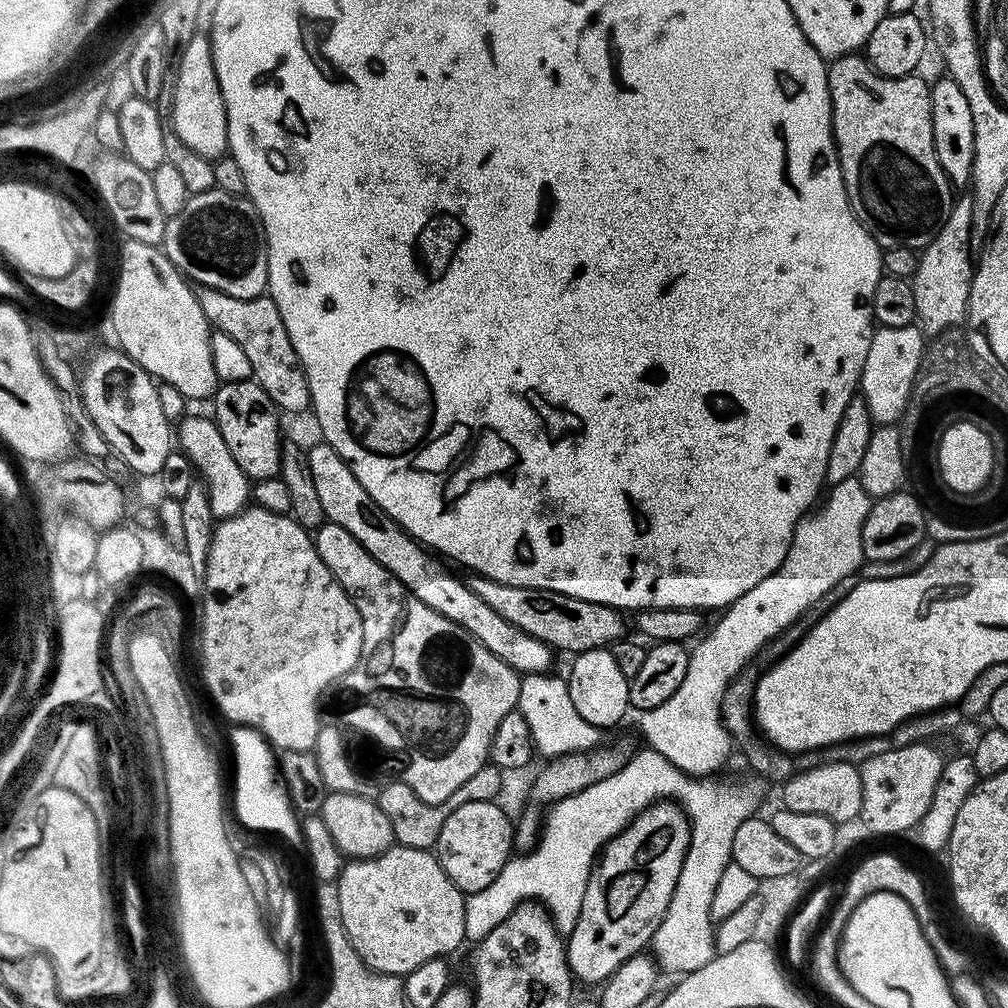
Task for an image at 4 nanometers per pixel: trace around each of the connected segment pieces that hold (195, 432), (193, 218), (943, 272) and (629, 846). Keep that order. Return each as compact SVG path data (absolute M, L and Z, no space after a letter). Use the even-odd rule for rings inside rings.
M191 416L179 421L178 448L185 452L184 456L193 469L197 473L202 472L200 474L209 489L211 512L215 519L236 516L249 503L252 494L250 479L242 472L238 462L230 458L230 450L226 450L226 441L222 438L215 419Z
M211 188L202 194L191 194L178 214L168 217L162 249L181 275L201 288L222 290L234 298L263 296L268 290L268 243L264 223L247 195L226 194L221 188Z
M961 193L954 201L938 234L921 251L918 266L911 279L917 321L925 335L937 336L957 327L968 314L969 290L975 272L974 257L969 253L973 222L971 193Z
M657 802L650 805L649 808L643 808L642 811L624 827L623 832L619 832L614 839L609 840L608 843L604 845L596 863L592 866L591 874L588 876L588 881L586 882L586 898L582 898L582 910L580 911L578 922L574 926L574 930L566 937L568 969L572 971L573 977L575 977L579 983L581 980L584 984L603 985L631 956L643 953L645 949L651 945L652 938L658 930L663 916L666 914L667 906L670 905L670 898L678 886L678 874L682 874L682 862L686 858L691 841L692 826L687 812L675 802Z

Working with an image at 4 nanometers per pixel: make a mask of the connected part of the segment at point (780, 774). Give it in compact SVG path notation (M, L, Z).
M777 638L771 643L767 644L758 654L753 658L746 667L741 670L739 675L732 680L730 687L723 698L723 704L720 707L720 720L723 722L724 728L731 734L733 741L737 743L745 742L744 752L749 759L748 762L752 769L762 774L763 778L776 783L776 786L783 784L790 777L796 773L790 762L788 762L788 754L781 752L780 749L775 749L768 744L767 741L757 738L753 740L756 735L756 727L754 721L754 685L760 679L763 671L767 671L774 666L776 661L784 656L786 651L786 644L783 644L783 639Z

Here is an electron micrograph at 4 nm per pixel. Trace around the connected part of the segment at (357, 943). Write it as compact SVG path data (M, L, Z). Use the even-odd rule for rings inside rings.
M393 846L370 860L349 859L343 865L334 888L334 899L340 907L342 926L362 962L376 972L404 978L424 962L451 957L451 952L459 944L465 943L465 893L460 892L454 882L450 882L446 870L442 870L431 851Z

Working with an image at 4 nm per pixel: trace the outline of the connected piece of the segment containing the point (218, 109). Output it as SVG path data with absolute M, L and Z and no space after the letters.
M195 34L185 42L184 48L178 53L180 65L175 65L177 74L177 89L174 90L174 130L178 130L178 138L190 146L198 154L202 154L210 161L217 161L228 152L228 119L224 109L222 90L218 86L218 78L214 70L214 58L212 57L212 41L207 35Z

